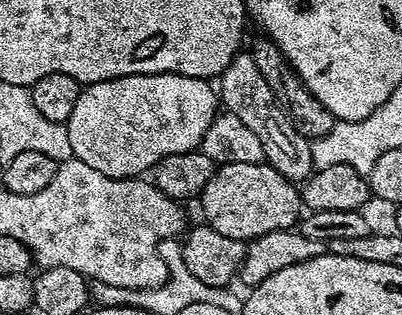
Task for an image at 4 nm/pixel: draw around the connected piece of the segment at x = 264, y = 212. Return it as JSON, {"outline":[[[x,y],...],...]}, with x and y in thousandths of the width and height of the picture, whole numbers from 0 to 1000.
{"outline":[[[662,514],[637,521],[557,521],[532,543],[527,571],[507,597],[498,622],[502,641],[502,679],[510,714],[525,717],[547,749],[577,749],[587,762],[619,771],[634,756],[657,749],[667,737],[689,730],[719,730],[739,721],[746,683],[754,676],[751,619],[744,594],[706,562],[687,533],[677,533]]]}

